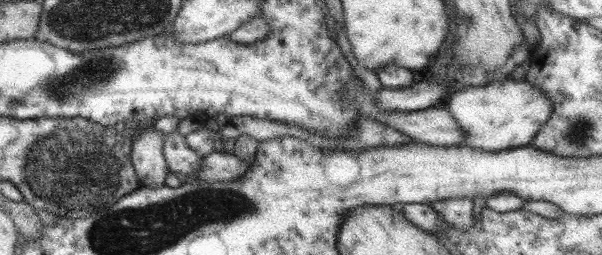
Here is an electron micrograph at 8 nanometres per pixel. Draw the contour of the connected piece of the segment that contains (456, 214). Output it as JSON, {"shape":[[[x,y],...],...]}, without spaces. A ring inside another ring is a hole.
{"shape":[[[449,198],[434,202],[431,205],[444,222],[457,230],[469,230],[476,221],[471,213],[473,210],[473,199]]]}

